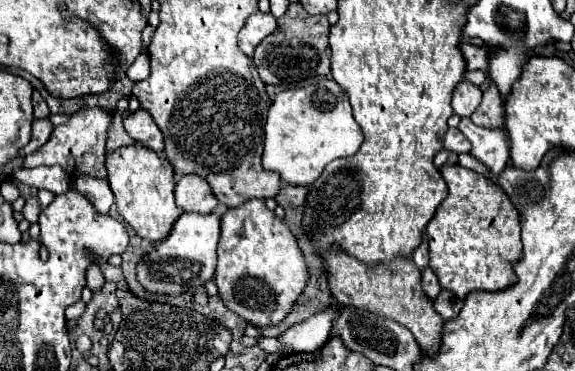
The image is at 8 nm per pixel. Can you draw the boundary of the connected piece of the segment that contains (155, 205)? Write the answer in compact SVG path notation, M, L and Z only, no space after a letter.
M129 145L107 153L105 165L109 173L107 181L115 195L119 215L135 229L139 237L155 243L163 241L169 235L175 219L183 213L173 201L175 177L171 163L165 161L163 155L153 153L143 145Z

